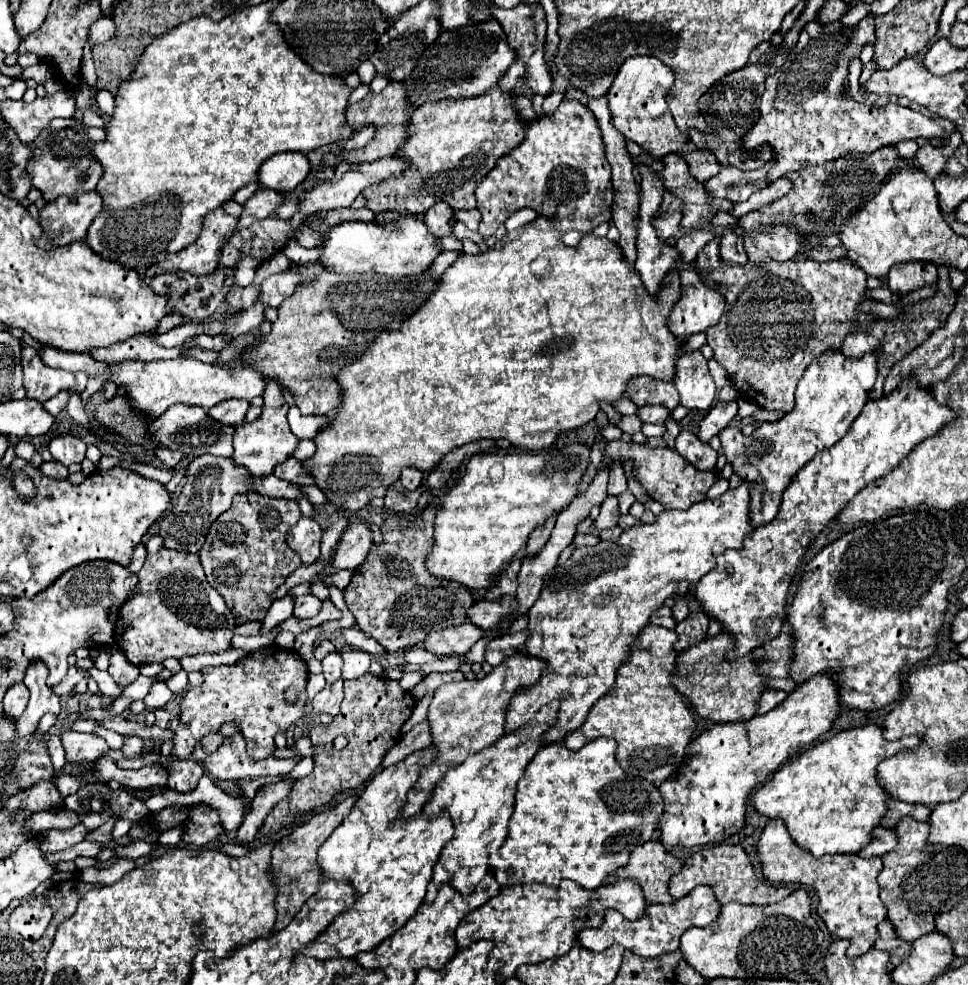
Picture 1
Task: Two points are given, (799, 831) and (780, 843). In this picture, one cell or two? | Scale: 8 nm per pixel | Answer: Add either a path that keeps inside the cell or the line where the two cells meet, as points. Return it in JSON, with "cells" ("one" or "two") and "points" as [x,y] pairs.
{"cells":"two","points":[[769,821],[781,820],[788,831],[789,837],[801,849],[804,849],[805,853],[810,853],[814,858],[834,854],[857,854]]}

